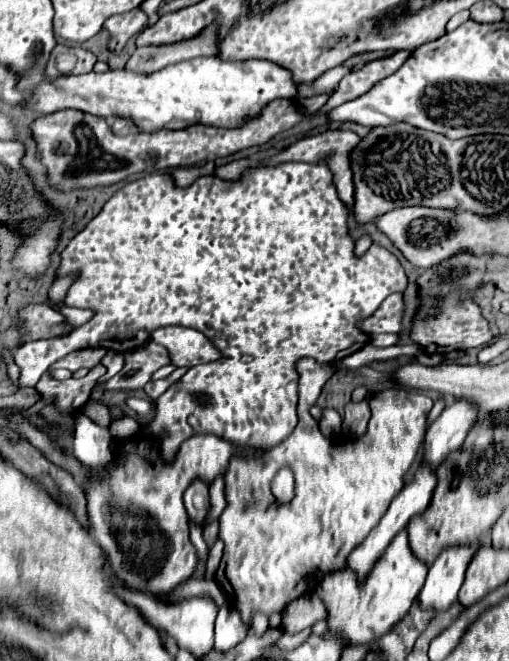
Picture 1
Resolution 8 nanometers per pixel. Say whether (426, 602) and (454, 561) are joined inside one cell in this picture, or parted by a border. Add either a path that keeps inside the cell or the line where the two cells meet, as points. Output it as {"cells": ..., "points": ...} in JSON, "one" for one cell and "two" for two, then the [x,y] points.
{"cells":"one","points":[[434,592],[454,579]]}

